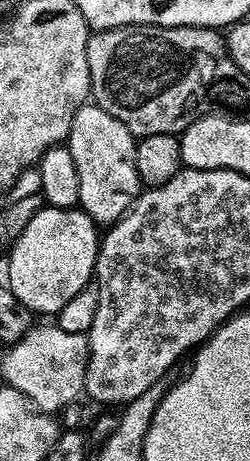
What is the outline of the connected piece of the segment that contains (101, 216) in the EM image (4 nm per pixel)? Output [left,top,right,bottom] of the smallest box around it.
[67,103,143,227]

